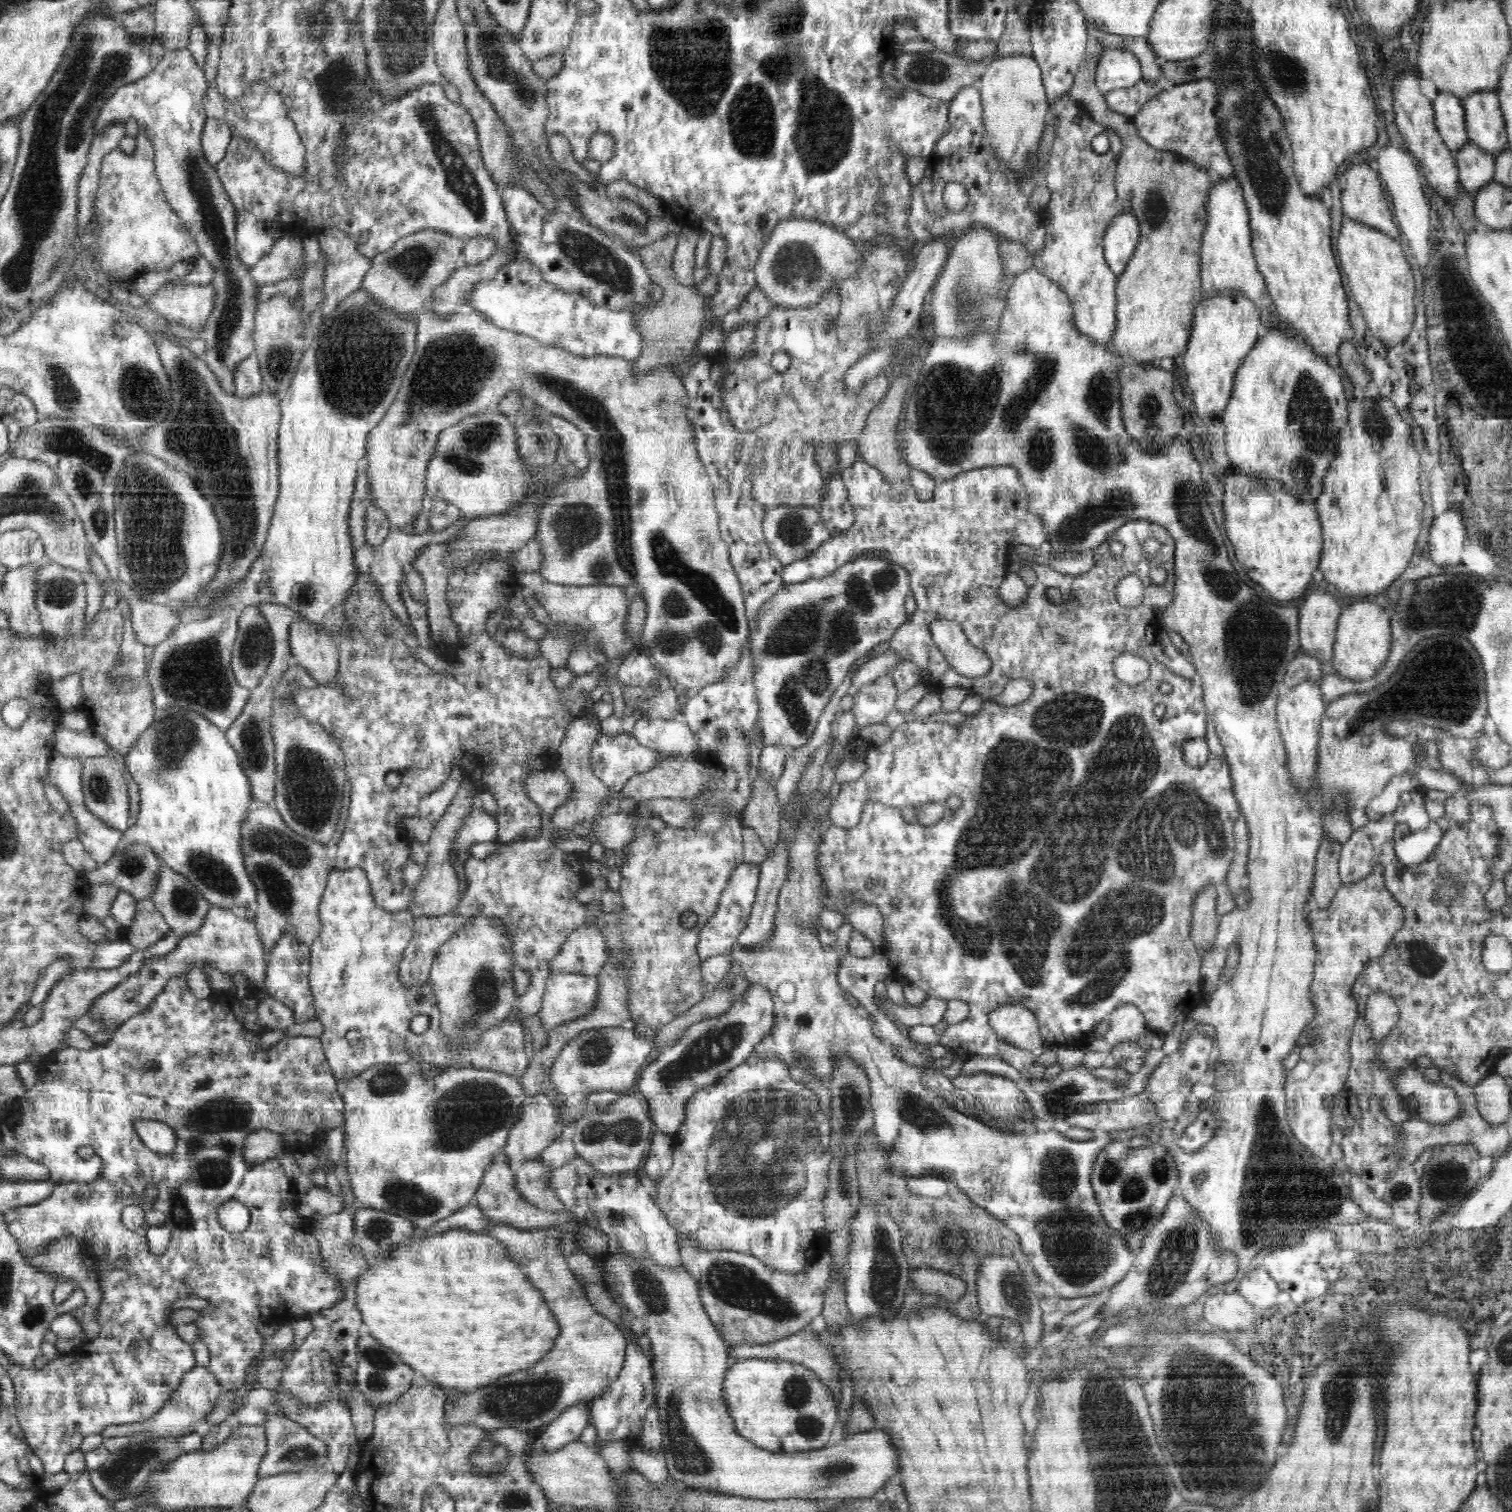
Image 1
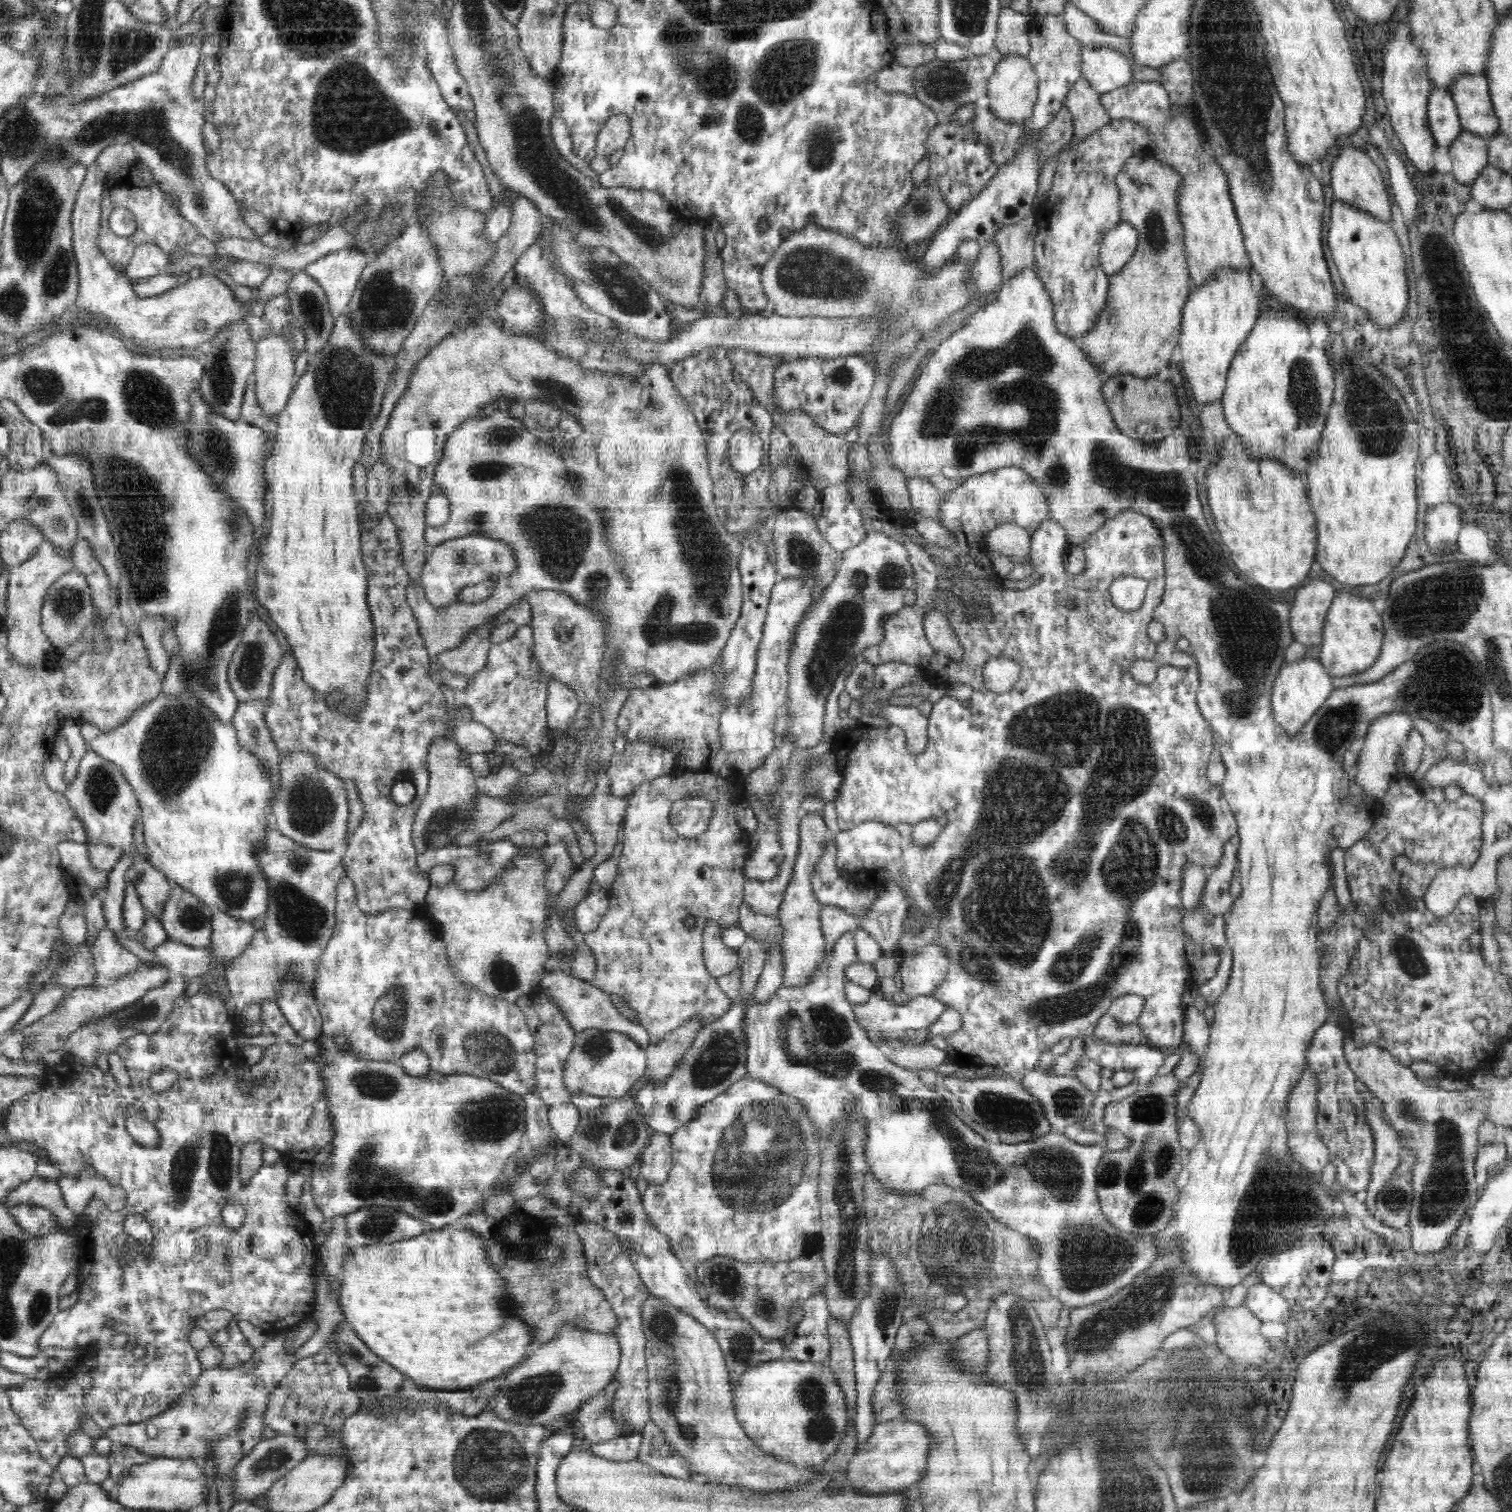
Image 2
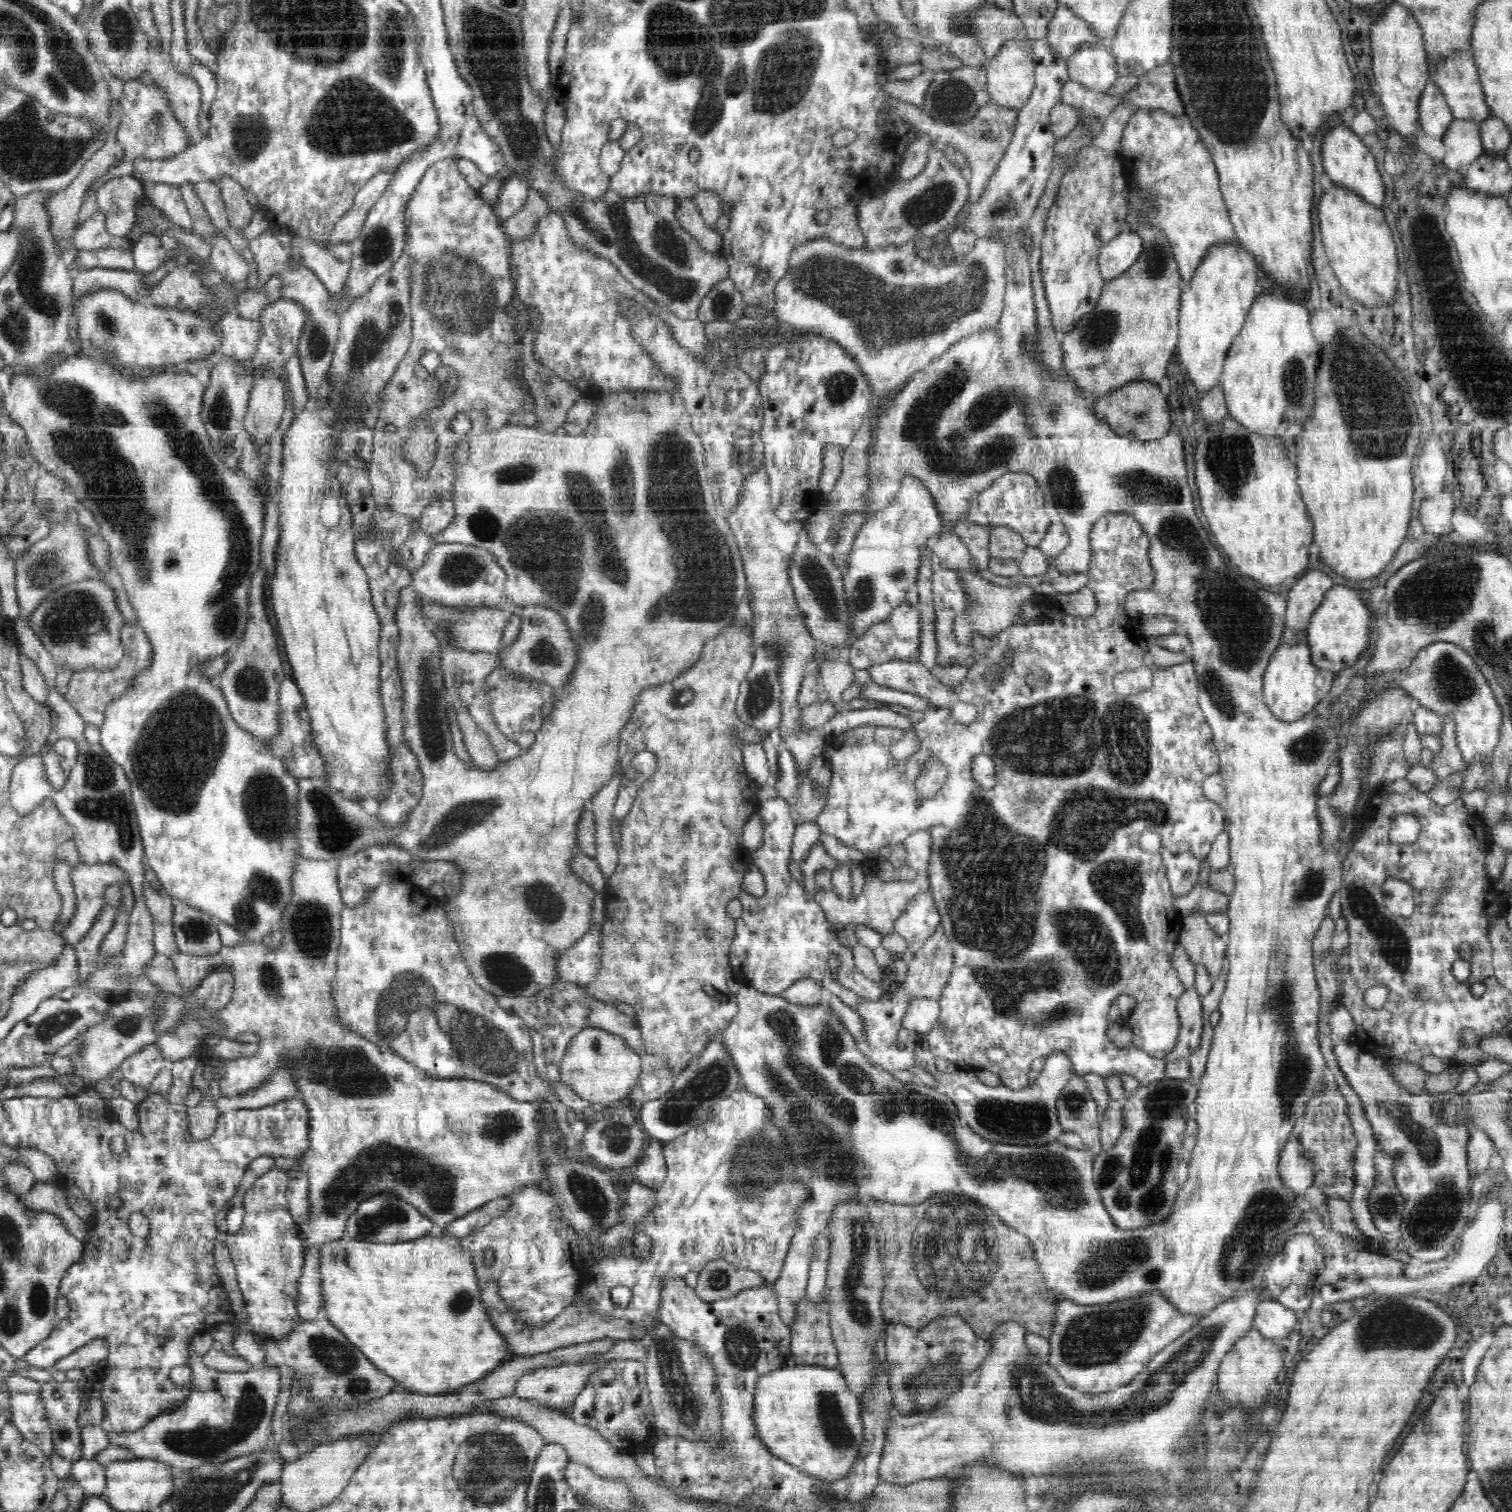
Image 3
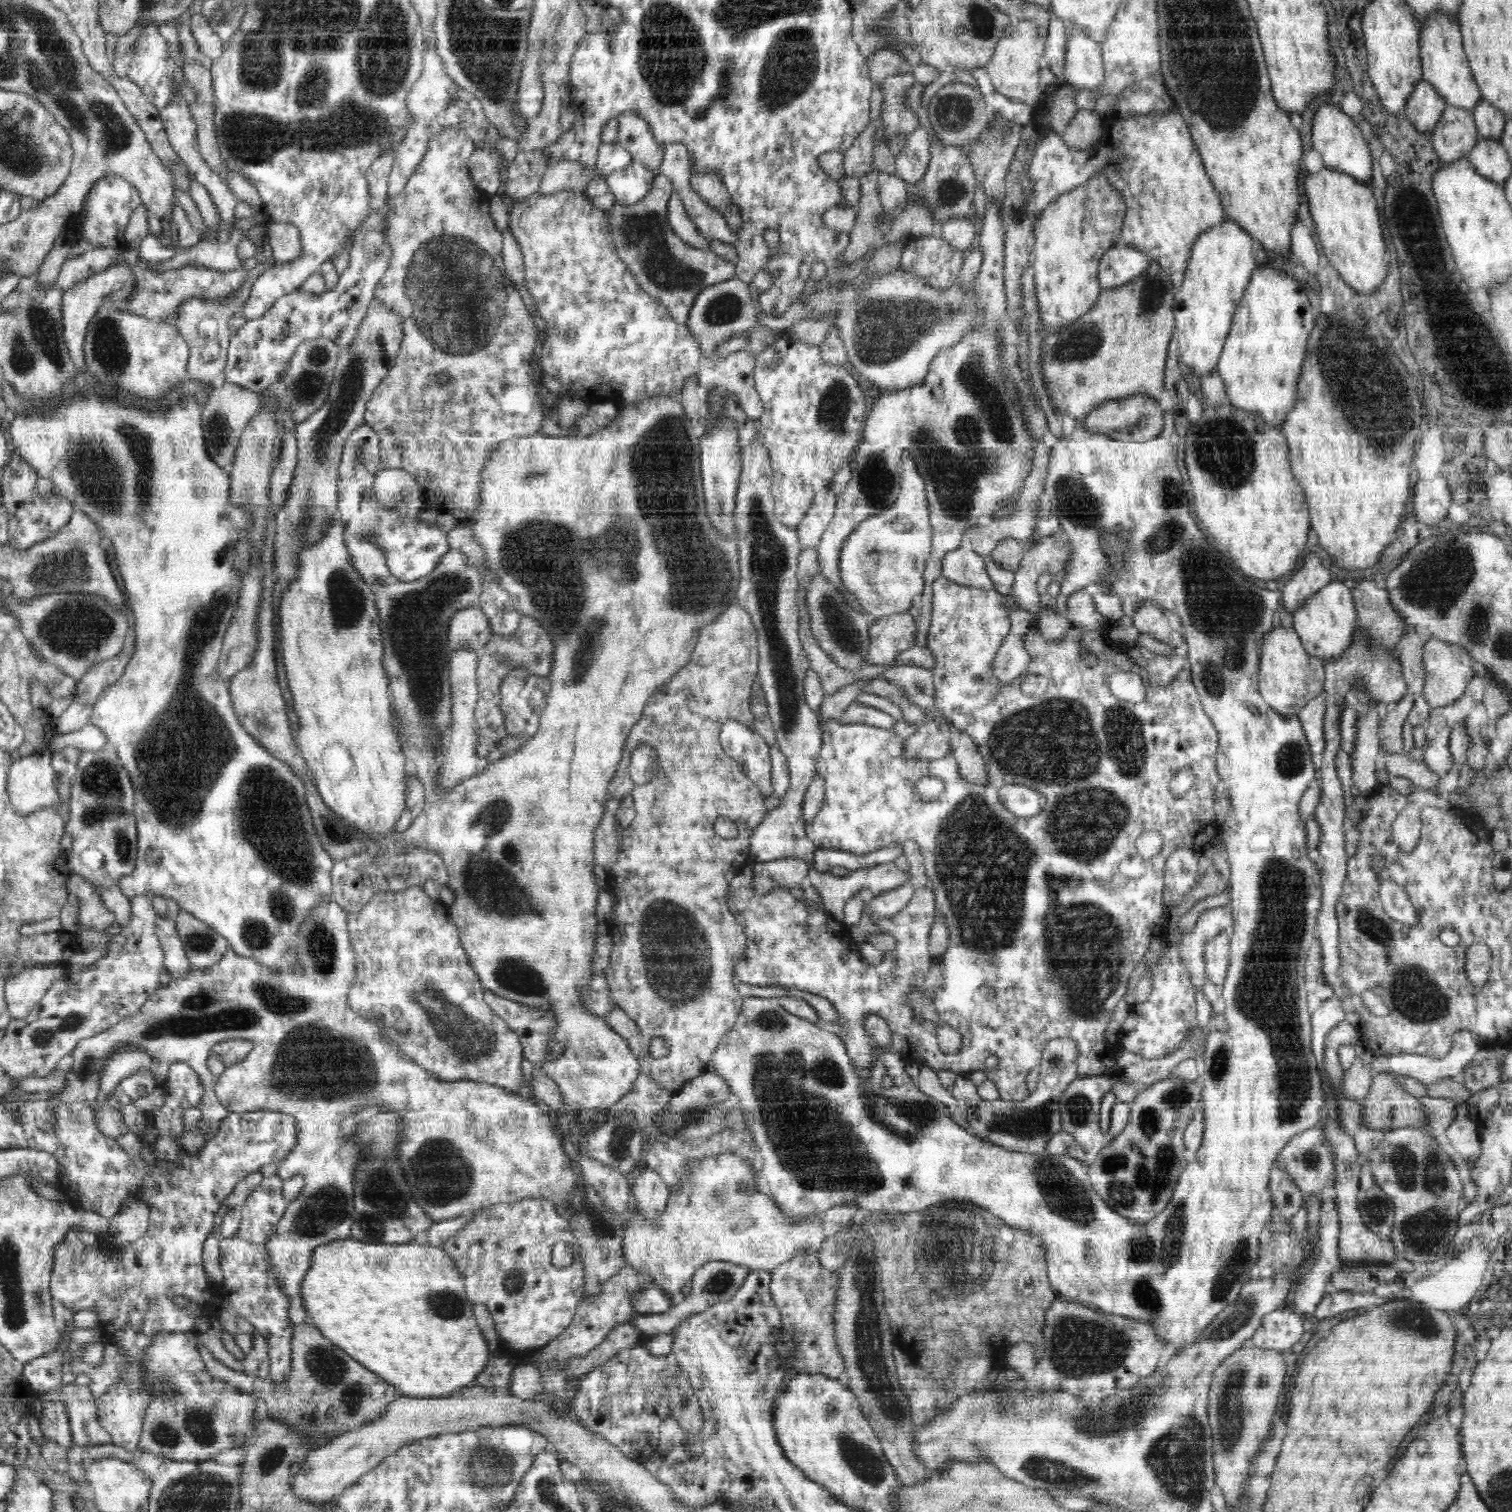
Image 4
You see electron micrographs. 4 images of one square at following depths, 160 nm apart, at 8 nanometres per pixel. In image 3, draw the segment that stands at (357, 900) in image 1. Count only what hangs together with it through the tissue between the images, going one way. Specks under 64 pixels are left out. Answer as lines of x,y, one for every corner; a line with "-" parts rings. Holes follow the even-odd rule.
393,881
392,892
388,892
386,888
386,894
370,894
366,896
366,904
359,903
355,908
344,907
341,913
341,946
339,949
339,958
336,960
338,963
336,970
336,977
332,982
332,999
334,999
334,1005
336,1005
336,1015
338,1019
350,1027
350,1029
358,1032
364,1039
369,1040
373,1044
376,1044
383,1050
392,1050
396,1055
401,1056
406,1062
413,1064
414,1066
421,1068
427,1073
428,1076
436,1077
438,1079
472,1079
480,1082
491,1084
492,1086
504,1091
508,1096
522,1102
533,1102
541,1104
542,1100
546,1100
551,1103
551,1107
554,1110
556,1117
555,1124
559,1128
559,1132
563,1134
563,1141
566,1143
566,1148
570,1154
570,1158
576,1161
584,1162
597,1168
600,1172
604,1172
611,1177
613,1185
620,1189
619,1170
610,1169
598,1165
592,1157
588,1155
588,1152
584,1151
584,1134
587,1130
586,1123
580,1114
574,1110
570,1110
568,1106
564,1106
562,1102
558,1102
555,1098
552,1089
549,1087
549,1081
544,1078
540,1078
536,1074
536,1069
533,1065
533,1053
532,1053
532,1041
530,1041
530,1033
528,1027
524,1024
524,1021
516,1016
515,1012
510,1010
504,1010
498,1002
496,1002
495,995
487,990
484,990
480,985
476,984
466,961
464,961
464,955
460,953
459,945
455,940
452,924
449,923
445,914
441,912
443,906
441,900
436,903
436,920
432,922
432,914
434,910
430,910
430,895
423,894
416,890
416,888
410,882

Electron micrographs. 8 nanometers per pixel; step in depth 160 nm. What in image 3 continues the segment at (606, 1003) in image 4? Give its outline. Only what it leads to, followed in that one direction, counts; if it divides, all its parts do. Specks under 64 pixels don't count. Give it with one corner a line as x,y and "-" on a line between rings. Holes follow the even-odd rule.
557,980
554,985
542,988
534,995
516,996
503,993
496,994
495,999
504,1010
515,1012
528,1027
536,1074
546,1081
560,1081
560,1063
568,1044
586,1026
590,996
585,987

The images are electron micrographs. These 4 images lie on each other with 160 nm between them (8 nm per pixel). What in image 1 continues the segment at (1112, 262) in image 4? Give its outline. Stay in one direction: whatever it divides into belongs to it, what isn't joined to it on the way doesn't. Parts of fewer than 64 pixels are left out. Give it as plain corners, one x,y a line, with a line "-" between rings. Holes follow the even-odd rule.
1120,212
1109,224
1102,245
1110,270
1119,275
1132,258
1141,235
1138,219
1133,213

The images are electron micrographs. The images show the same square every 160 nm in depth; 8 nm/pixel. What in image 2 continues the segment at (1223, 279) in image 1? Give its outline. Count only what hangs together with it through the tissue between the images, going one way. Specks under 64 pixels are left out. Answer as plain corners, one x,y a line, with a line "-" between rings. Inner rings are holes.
1146,80
1146,82
1132,82
1100,96
1100,104
1112,119
1130,119
1142,125
1142,128
1149,130
1151,141
1146,148
1146,153
1157,158
1162,164
1175,168
1176,172
1182,175
1181,185
1176,195
1177,211
1180,222
1184,225
1183,245
1187,258
1187,267
1190,277
1190,290
1204,284
1204,281
1212,276
1220,267
1230,267
1230,269
1242,269
1242,271
1252,270
1251,260
1248,251
1245,249
1244,235
1235,213
1232,202
1228,179
1222,167
1217,163
1210,147
1202,143
1200,133
1196,125
1188,115
1172,115
1172,105
1170,104
1168,91
1158,85
1157,81

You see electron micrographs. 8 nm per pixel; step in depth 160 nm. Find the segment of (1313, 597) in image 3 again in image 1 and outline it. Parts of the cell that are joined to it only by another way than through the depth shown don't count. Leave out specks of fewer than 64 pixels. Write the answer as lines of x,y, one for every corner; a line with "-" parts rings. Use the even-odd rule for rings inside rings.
1312,590
1299,612
1299,637
1303,652
1320,662
1331,662
1341,606
1326,590

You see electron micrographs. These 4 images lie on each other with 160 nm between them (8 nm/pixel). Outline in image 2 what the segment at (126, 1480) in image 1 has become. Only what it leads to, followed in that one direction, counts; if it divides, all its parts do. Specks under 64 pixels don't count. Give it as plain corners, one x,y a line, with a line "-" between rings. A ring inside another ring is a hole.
320,1036
316,1039
316,1045
320,1047
320,1056
318,1056
317,1065
319,1077
324,1083
324,1095
326,1097
327,1109
333,1126
333,1146
330,1158
325,1162
327,1165
317,1166
311,1164
312,1174
310,1185
316,1206
325,1218
320,1233
312,1234
315,1247
318,1247
328,1238
332,1231
332,1223
336,1216
345,1216
356,1210
371,1207
383,1206
394,1208
404,1212
422,1222
432,1225
432,1228
439,1229
443,1226
452,1224
454,1220
462,1218
466,1214
479,1208
483,1197
489,1194
492,1188
497,1184
496,1180
502,1176
507,1167
512,1166
516,1161
523,1158
525,1150
525,1102
522,1096
515,1092
510,1092
492,1080
482,1078
481,1076
472,1076
470,1074
440,1074
436,1071
430,1071
426,1076
410,1076
399,1062
376,1061
362,1059
355,1056
353,1052
344,1048
341,1040
330,1036
-
324,1275
318,1278
311,1313
318,1322
318,1328
293,1355
284,1350
284,1331
276,1336
268,1336
262,1333
260,1327
251,1325
248,1321
239,1322
245,1339
249,1340
248,1344
255,1350
247,1363
238,1368
221,1369
218,1366
222,1364
222,1352
211,1342
198,1352
203,1370
194,1382
194,1387
183,1393
168,1410
152,1419
119,1425
110,1431
102,1431
94,1422
84,1422
80,1424
82,1428
78,1432
67,1436
66,1453
78,1458
92,1453
108,1456
110,1476
100,1484
106,1493
120,1484
123,1474
132,1466
146,1464
156,1457
165,1457
192,1461
212,1460
218,1470
216,1478
224,1484
222,1492
230,1494
230,1479
233,1478
234,1467
245,1455
248,1456
252,1452
258,1442
265,1439
262,1433
267,1428
264,1414
268,1409
269,1394
278,1387
280,1380
288,1374
294,1362
320,1352
330,1341
333,1328
345,1320
337,1297
339,1290
337,1293
330,1291
326,1279
-
112,1441
124,1445
124,1450
111,1452

